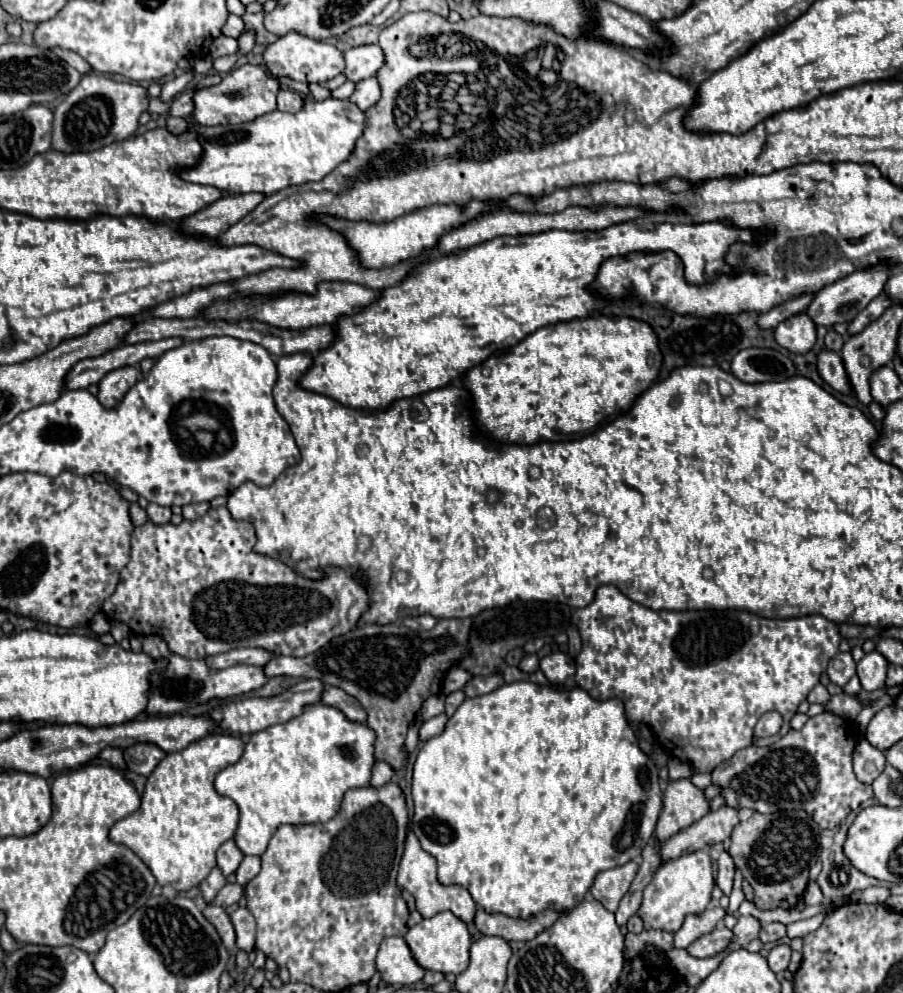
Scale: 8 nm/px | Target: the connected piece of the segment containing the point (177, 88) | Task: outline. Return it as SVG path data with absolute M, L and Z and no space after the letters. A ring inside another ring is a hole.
M183 72L183 74L167 80L163 84L163 90L161 90L161 96L159 96L161 102L171 102L177 94L181 94L187 88L187 84L191 82L191 78L193 78L193 72Z

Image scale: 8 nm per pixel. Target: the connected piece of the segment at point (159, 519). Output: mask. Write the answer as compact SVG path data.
M149 504L147 514L149 514L149 520L155 524L167 524L171 520L171 508L161 508L159 504Z

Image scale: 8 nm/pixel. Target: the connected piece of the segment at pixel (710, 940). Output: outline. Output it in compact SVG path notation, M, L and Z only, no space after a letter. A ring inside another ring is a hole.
M719 922L713 932L693 942L687 948L687 952L695 958L713 958L713 956L723 954L731 942L733 942L733 932L723 922Z

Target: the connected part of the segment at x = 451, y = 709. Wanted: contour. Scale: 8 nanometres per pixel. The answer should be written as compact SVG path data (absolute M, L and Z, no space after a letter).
M462 690L449 694L445 700L445 713L447 716L451 717L465 698L466 696Z

